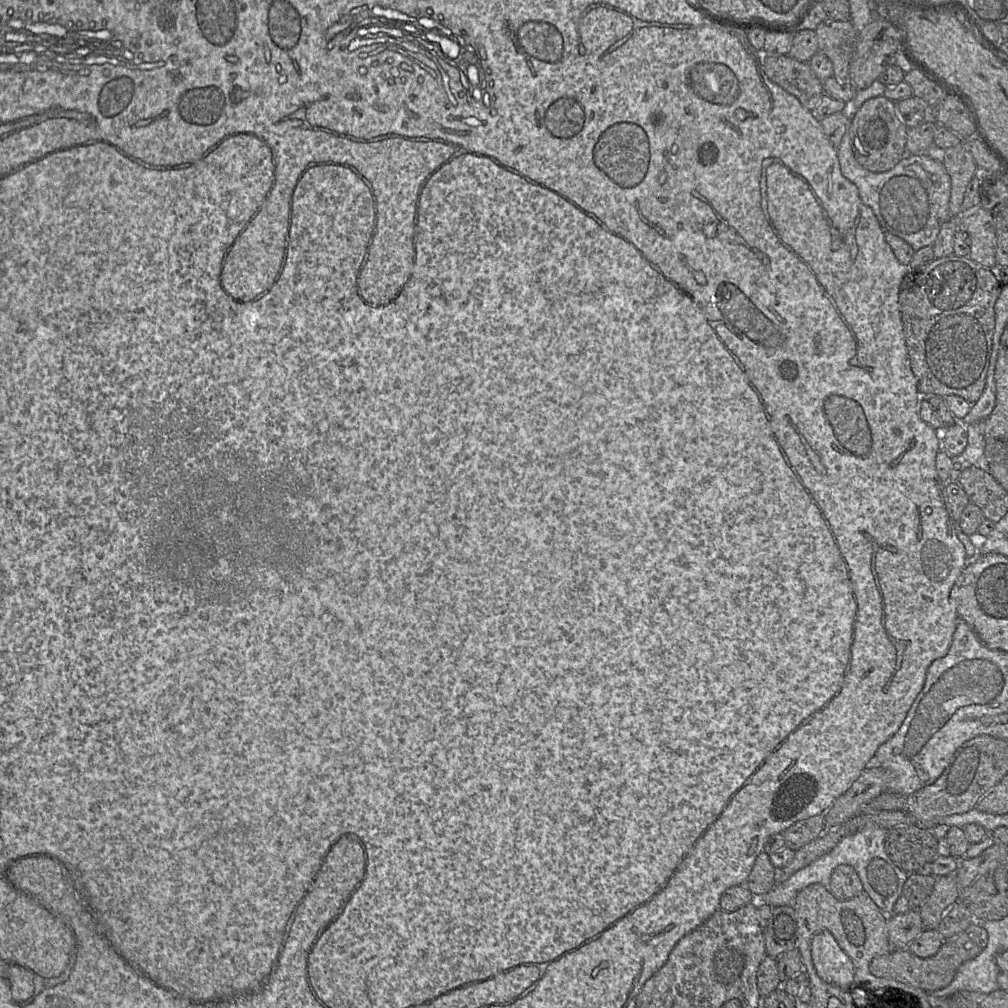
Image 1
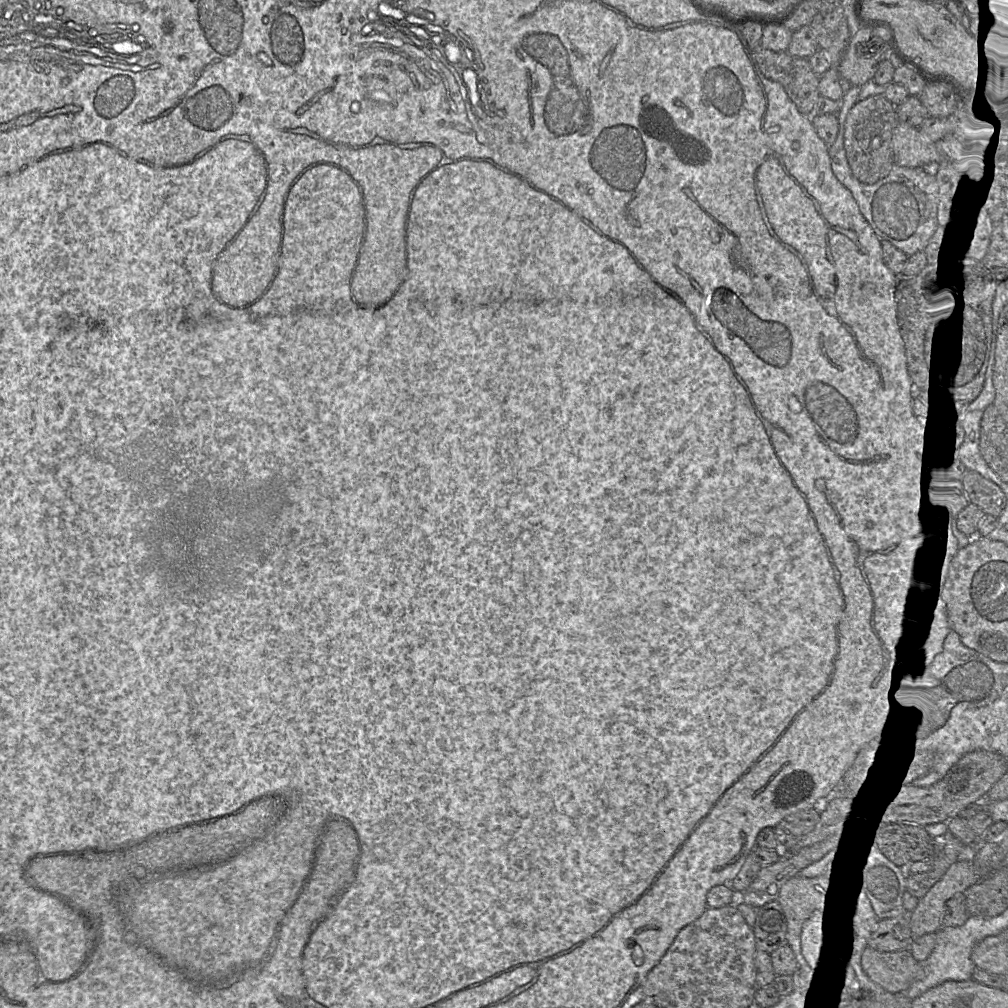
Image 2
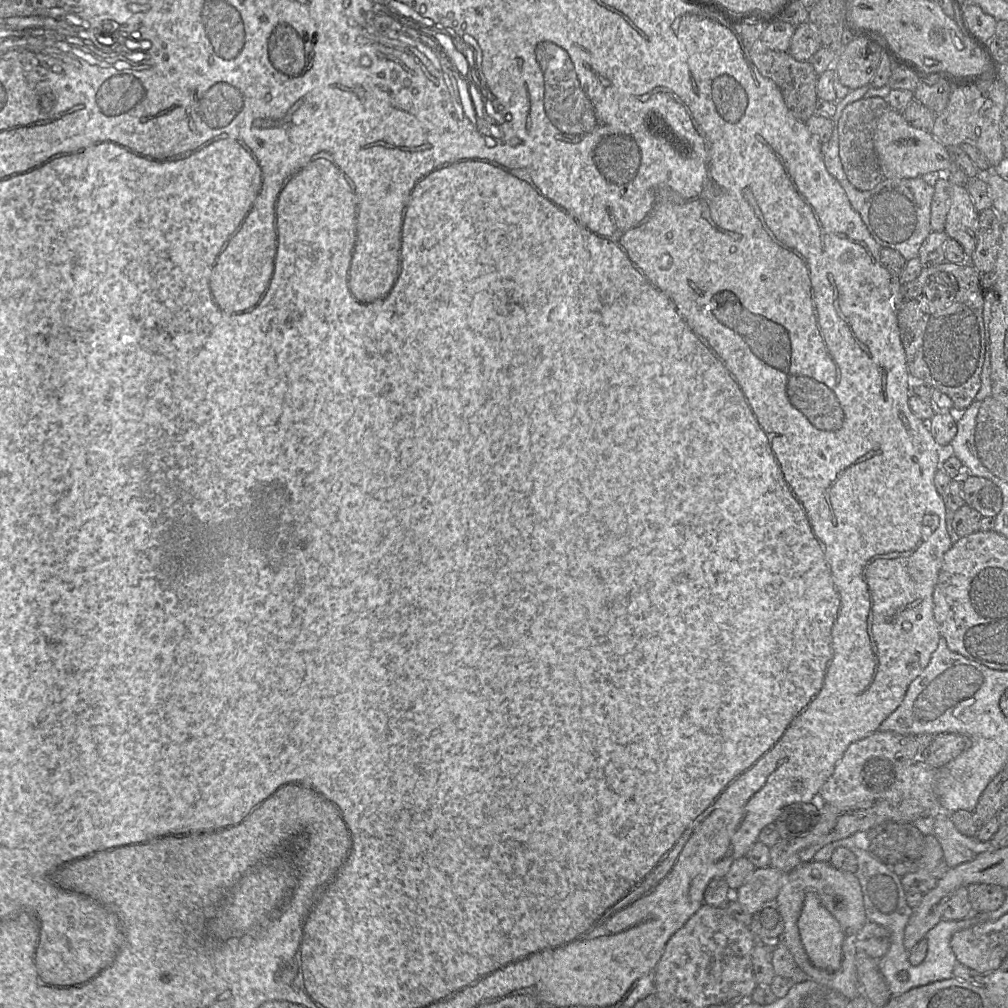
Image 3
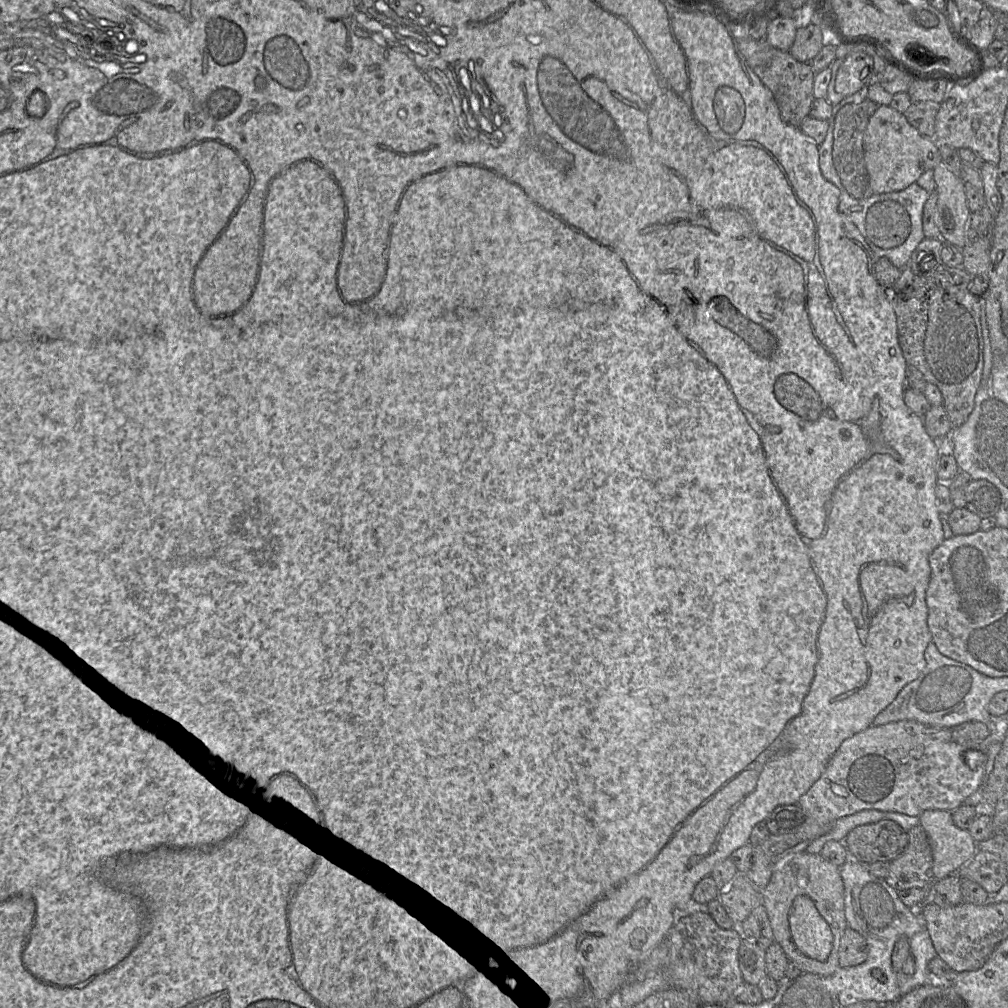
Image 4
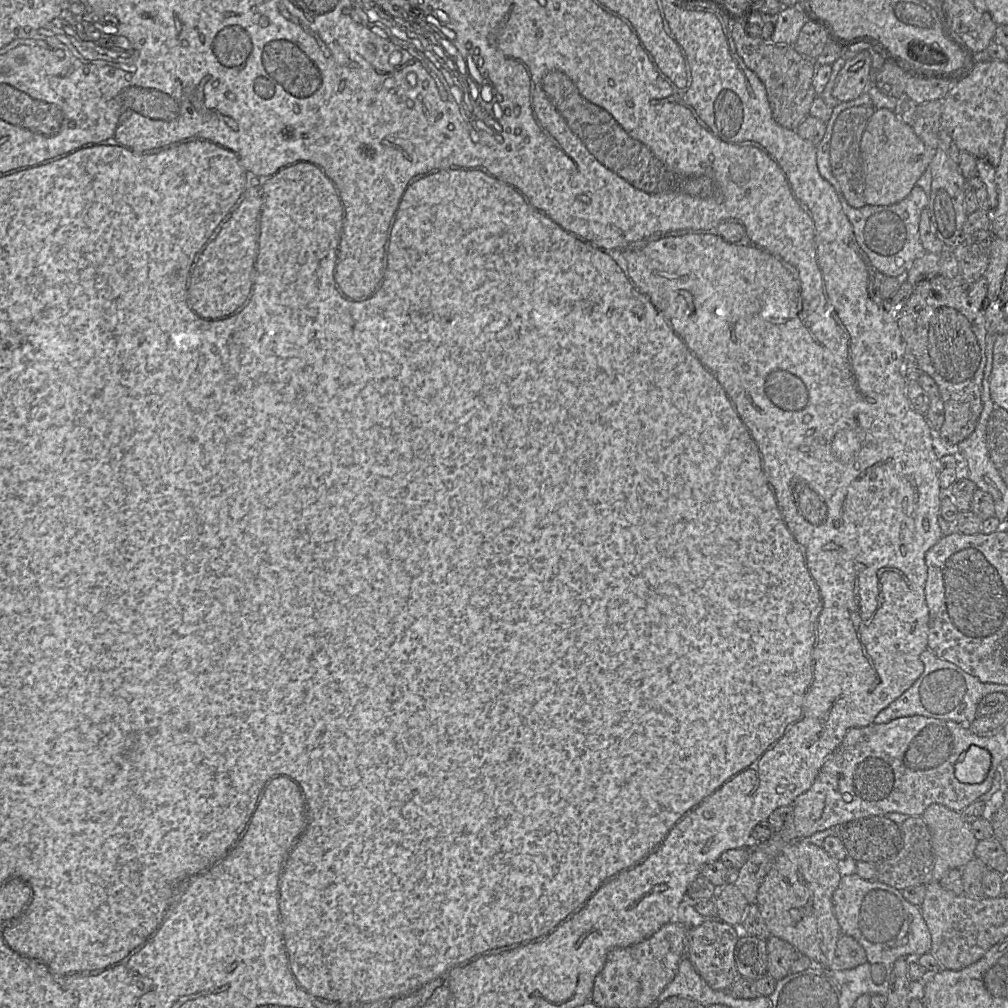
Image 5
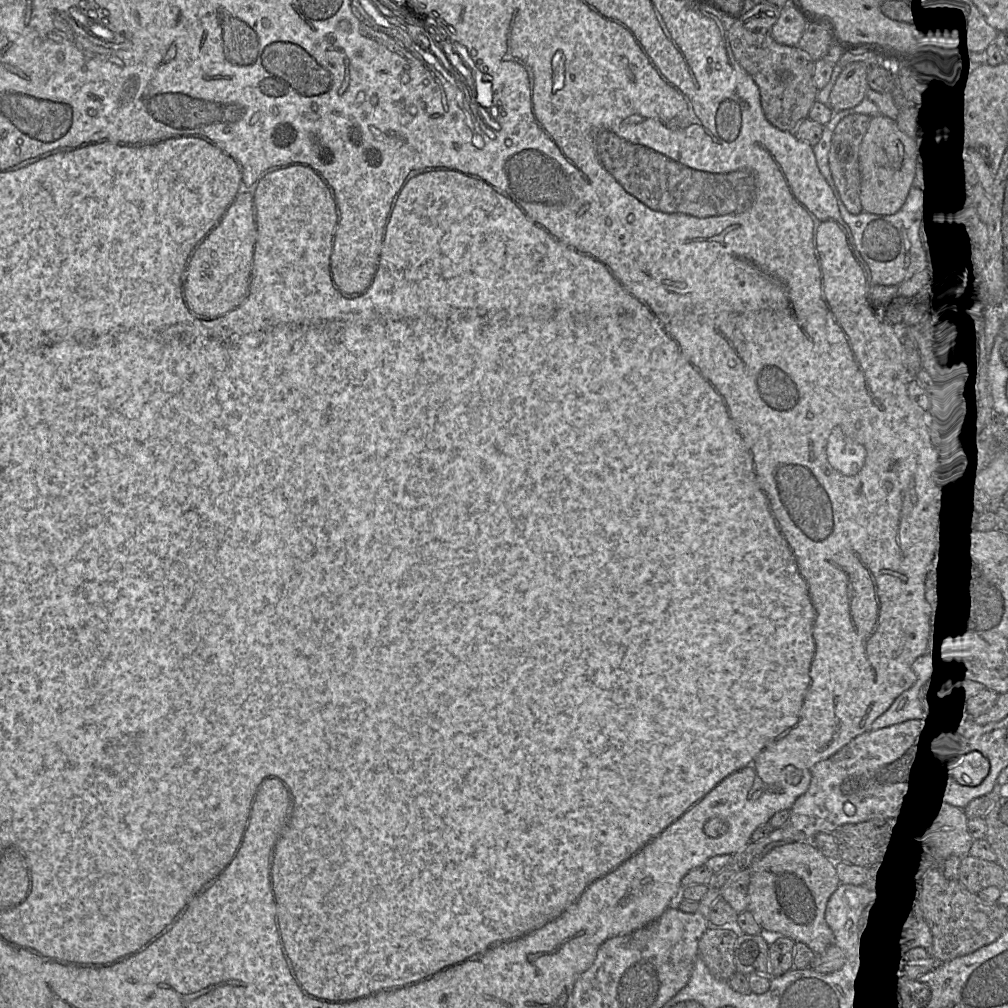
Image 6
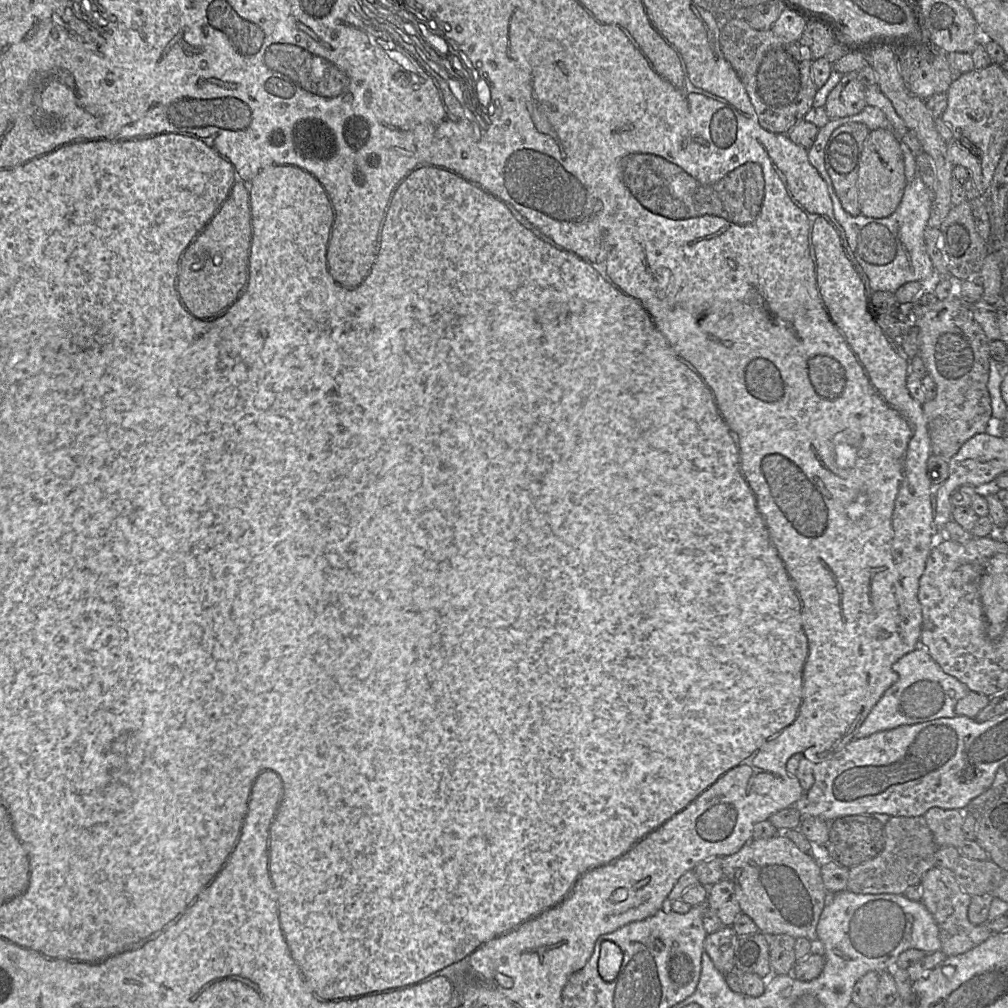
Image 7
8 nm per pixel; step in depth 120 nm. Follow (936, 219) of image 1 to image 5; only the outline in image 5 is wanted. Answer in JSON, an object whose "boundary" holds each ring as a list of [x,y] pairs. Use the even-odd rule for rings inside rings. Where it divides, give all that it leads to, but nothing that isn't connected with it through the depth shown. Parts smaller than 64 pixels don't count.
{"boundary":[[[867,91],[854,100],[839,103],[832,109],[832,115],[826,123],[824,137],[816,147],[817,168],[820,175],[834,188],[843,212],[853,227],[856,241],[867,255],[873,268],[886,276],[903,278],[911,264],[926,252],[920,241],[919,222],[923,209],[928,205],[929,196],[915,185],[907,197],[892,205],[871,206],[865,204],[861,208],[853,208],[847,203],[838,181],[832,174],[830,166],[830,139],[838,115],[842,111],[855,106],[873,106]]]}

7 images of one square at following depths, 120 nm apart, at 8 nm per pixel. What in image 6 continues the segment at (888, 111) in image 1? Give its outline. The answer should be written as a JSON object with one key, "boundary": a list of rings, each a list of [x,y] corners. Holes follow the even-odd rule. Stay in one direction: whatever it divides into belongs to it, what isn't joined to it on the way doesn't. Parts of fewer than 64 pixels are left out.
{"boundary":[[[852,114],[843,118],[833,131],[828,153],[828,163],[832,178],[841,200],[852,214],[862,212],[860,200],[861,173],[859,168],[859,148],[867,132],[871,118],[864,114]]]}

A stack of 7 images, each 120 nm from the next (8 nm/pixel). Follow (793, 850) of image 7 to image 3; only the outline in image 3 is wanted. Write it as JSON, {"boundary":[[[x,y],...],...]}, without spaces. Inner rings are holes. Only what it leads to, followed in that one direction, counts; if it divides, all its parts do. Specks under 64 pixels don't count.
{"boundary":[[[810,861],[810,862],[802,863],[784,875],[782,884],[779,888],[779,892],[775,900],[778,904],[779,911],[784,924],[783,944],[788,948],[788,950],[792,954],[797,967],[800,968],[810,979],[816,981],[820,985],[823,985],[829,989],[835,990],[843,994],[845,997],[851,1000],[851,995],[844,994],[844,992],[848,991],[846,984],[848,984],[850,980],[854,980],[855,977],[854,976],[854,972],[856,972],[855,955],[857,953],[857,948],[855,945],[856,936],[857,933],[861,930],[861,928],[866,924],[866,922],[868,922],[865,914],[861,887],[856,875],[851,872],[837,869],[834,866],[832,866],[829,862]],[[808,892],[815,893],[818,899],[820,900],[821,904],[839,923],[840,930],[842,933],[842,961],[840,968],[835,972],[828,972],[826,970],[816,967],[811,962],[810,958],[808,957],[803,947],[797,921],[801,914],[805,895]]]}

